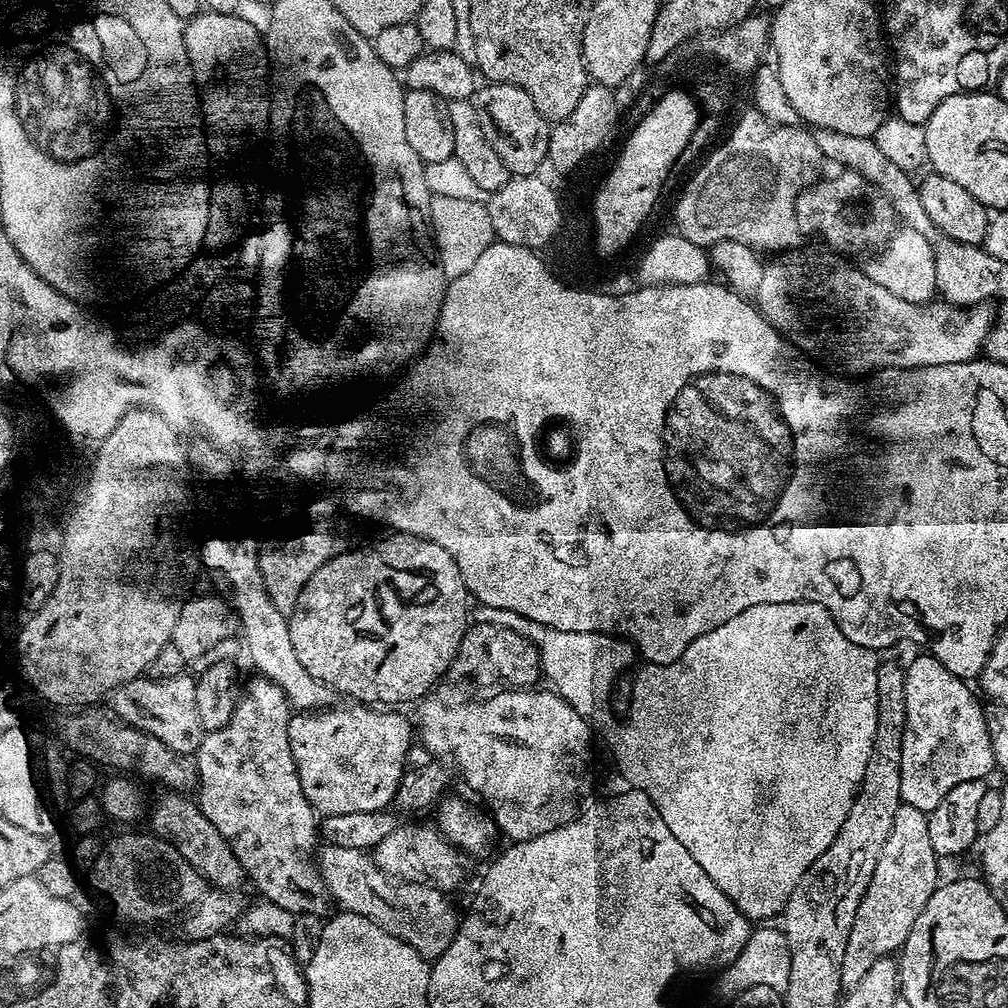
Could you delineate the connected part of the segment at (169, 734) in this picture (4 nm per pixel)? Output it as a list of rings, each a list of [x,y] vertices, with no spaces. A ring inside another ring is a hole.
[[[191,675],[161,680],[137,678],[111,693],[111,700],[115,719],[129,728],[158,738],[158,742],[170,746],[170,750],[178,754],[192,754],[200,745],[202,729],[196,709],[196,682]]]

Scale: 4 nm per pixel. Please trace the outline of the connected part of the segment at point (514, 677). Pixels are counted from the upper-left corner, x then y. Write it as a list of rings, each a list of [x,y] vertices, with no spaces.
[[[476,623],[468,626],[458,654],[449,668],[449,677],[468,678],[480,670],[480,678],[484,682],[500,682],[500,685],[514,690],[535,685],[537,676],[540,676],[539,654],[536,647],[512,629],[493,624],[486,626]]]

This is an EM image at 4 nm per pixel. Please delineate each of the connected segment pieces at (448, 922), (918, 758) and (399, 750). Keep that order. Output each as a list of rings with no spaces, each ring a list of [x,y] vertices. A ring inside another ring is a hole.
[[[325,843],[318,852],[318,867],[329,897],[337,900],[343,911],[370,918],[392,936],[405,940],[429,962],[442,955],[460,929],[461,913],[456,913],[445,893],[427,882],[396,882],[388,892],[388,873],[380,871],[375,859],[365,850],[350,850],[346,846]]]
[[[916,656],[904,668],[906,690],[906,712],[902,734],[902,766],[900,767],[900,799],[918,810],[930,813],[958,782],[984,780],[993,775],[996,763],[990,742],[990,730],[984,717],[986,708],[976,701],[969,685],[946,670],[946,666],[935,656]]]
[[[352,702],[347,705],[349,708],[336,708],[329,706],[323,710],[300,710],[293,715],[288,733],[290,734],[290,754],[294,754],[294,766],[298,770],[298,776],[302,782],[302,790],[306,798],[312,803],[313,808],[321,817],[337,816],[338,814],[355,814],[361,810],[370,810],[371,812],[385,811],[395,801],[396,792],[399,789],[400,780],[403,778],[408,763],[408,751],[414,744],[414,728],[404,716],[399,716],[396,710],[381,710],[376,706],[369,706],[359,702]]]

